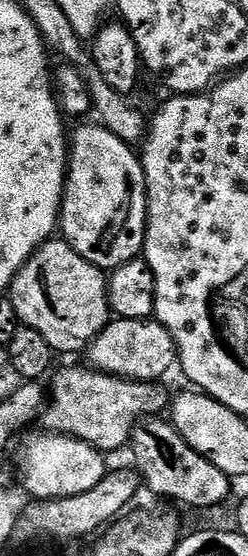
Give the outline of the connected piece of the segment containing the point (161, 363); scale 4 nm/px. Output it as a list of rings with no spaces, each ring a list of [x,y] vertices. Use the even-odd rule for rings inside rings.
[[[115,317],[102,329],[84,354],[85,361],[102,374],[115,374],[133,382],[157,383],[170,369],[175,369],[178,349],[166,328],[147,318],[124,319]]]

